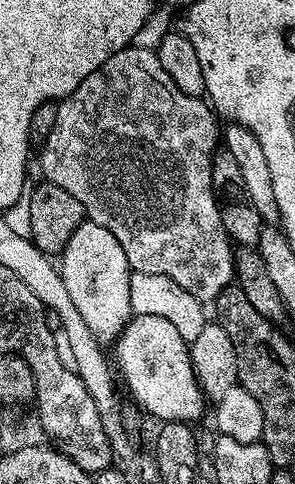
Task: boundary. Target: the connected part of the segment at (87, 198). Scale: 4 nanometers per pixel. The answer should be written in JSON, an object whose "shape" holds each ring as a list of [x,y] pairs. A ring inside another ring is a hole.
{"shape":[[[129,45],[114,53],[110,61],[106,61],[97,71],[90,73],[74,93],[70,93],[66,98],[59,100],[58,121],[54,121],[54,129],[50,129],[50,137],[46,137],[40,151],[40,171],[45,180],[62,189],[66,193],[74,193],[78,201],[82,201],[82,209],[89,220],[97,223],[117,238],[118,244],[122,245],[122,250],[126,255],[132,271],[138,273],[154,273],[162,277],[170,277],[186,293],[190,293],[201,301],[215,301],[227,289],[233,286],[236,273],[236,257],[234,254],[234,244],[228,238],[226,229],[222,225],[220,210],[216,204],[216,196],[212,189],[212,178],[210,169],[212,168],[212,156],[218,150],[218,144],[222,139],[222,127],[218,125],[218,116],[211,106],[203,98],[187,95],[170,81],[170,76],[166,69],[162,69],[162,61],[158,61],[155,50],[148,45]]]}

